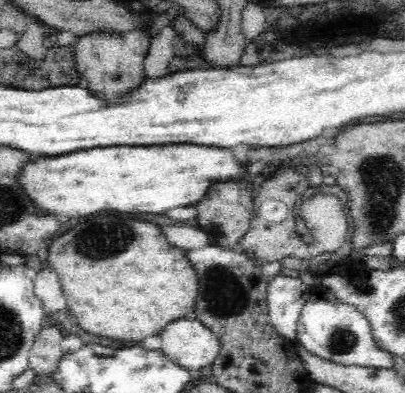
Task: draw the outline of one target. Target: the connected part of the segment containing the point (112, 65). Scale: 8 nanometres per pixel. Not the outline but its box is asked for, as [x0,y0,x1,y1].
[75,30,149,100]

